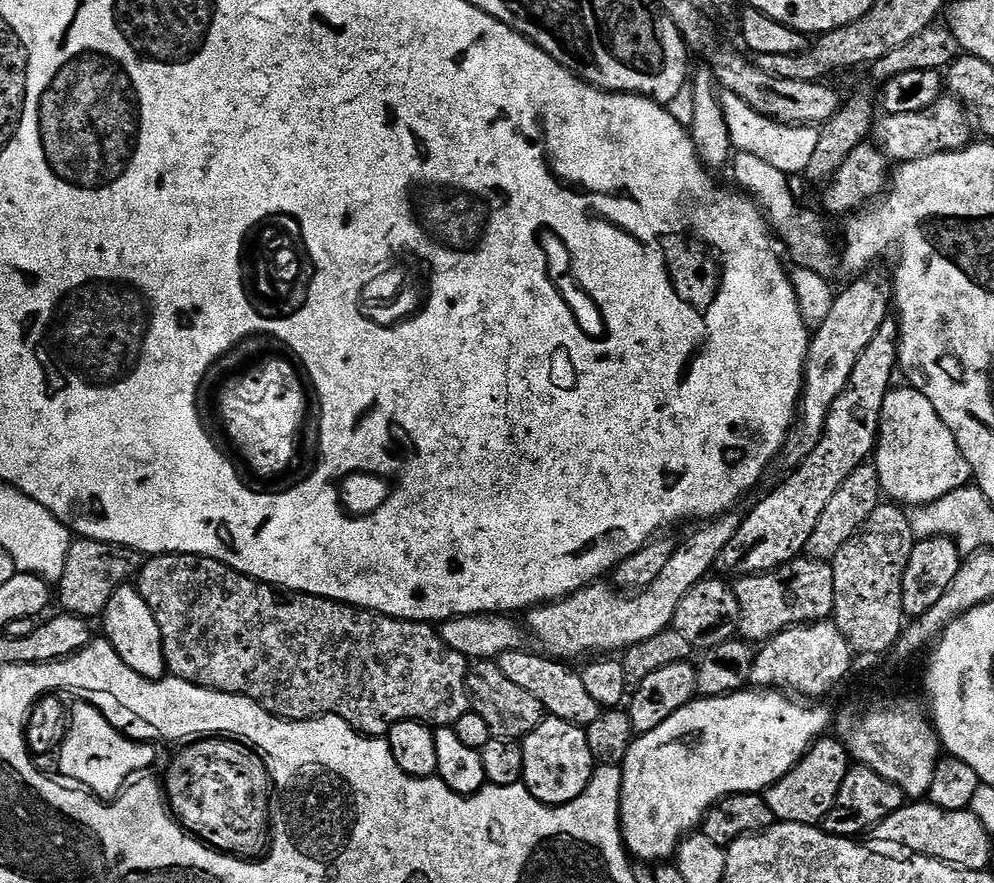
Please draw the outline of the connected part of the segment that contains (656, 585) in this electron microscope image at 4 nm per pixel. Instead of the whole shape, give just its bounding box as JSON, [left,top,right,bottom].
[527,510,742,662]

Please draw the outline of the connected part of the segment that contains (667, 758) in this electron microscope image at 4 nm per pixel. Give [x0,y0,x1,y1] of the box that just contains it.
[620,690,834,862]

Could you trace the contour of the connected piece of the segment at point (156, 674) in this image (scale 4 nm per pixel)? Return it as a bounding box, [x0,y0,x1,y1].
[103,583,165,680]

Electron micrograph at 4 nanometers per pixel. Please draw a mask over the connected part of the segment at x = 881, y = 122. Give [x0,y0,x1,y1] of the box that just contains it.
[871,98,974,162]

